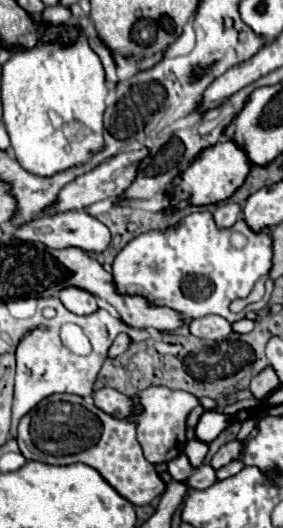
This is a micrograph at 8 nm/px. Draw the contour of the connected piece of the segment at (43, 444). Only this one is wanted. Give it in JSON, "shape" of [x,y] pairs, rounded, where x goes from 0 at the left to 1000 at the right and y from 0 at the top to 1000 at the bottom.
{"shape":[[[184,746],[155,754],[127,773],[113,773],[64,803],[64,822],[71,822],[71,856],[92,864],[92,871],[127,871],[155,879],[269,879],[290,875],[304,883],[325,883],[332,890],[353,894],[353,902],[452,951],[473,958],[509,958],[530,955],[551,939],[565,939],[587,928],[587,917],[572,905],[551,898],[544,879],[530,879],[502,848],[481,833],[481,799],[445,795],[445,792],[403,792],[353,773],[332,769],[332,761],[297,758],[261,746]]]}

